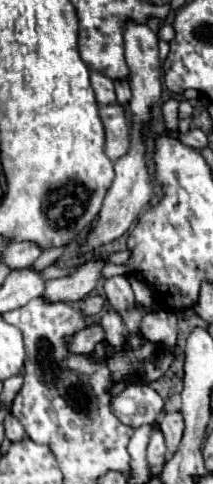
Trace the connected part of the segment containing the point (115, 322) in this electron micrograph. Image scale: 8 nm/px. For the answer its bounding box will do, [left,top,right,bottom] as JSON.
[101,311,124,345]

